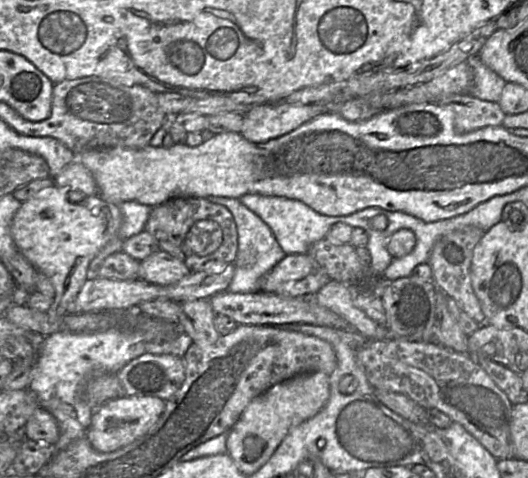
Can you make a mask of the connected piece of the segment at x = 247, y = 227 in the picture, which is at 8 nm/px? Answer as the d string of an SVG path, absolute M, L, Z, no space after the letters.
M209 196L211 203L226 207L233 215L238 231L238 254L234 261L236 270L226 291L232 293L253 293L260 289L260 280L273 269L287 254L282 249L270 227L240 199Z

